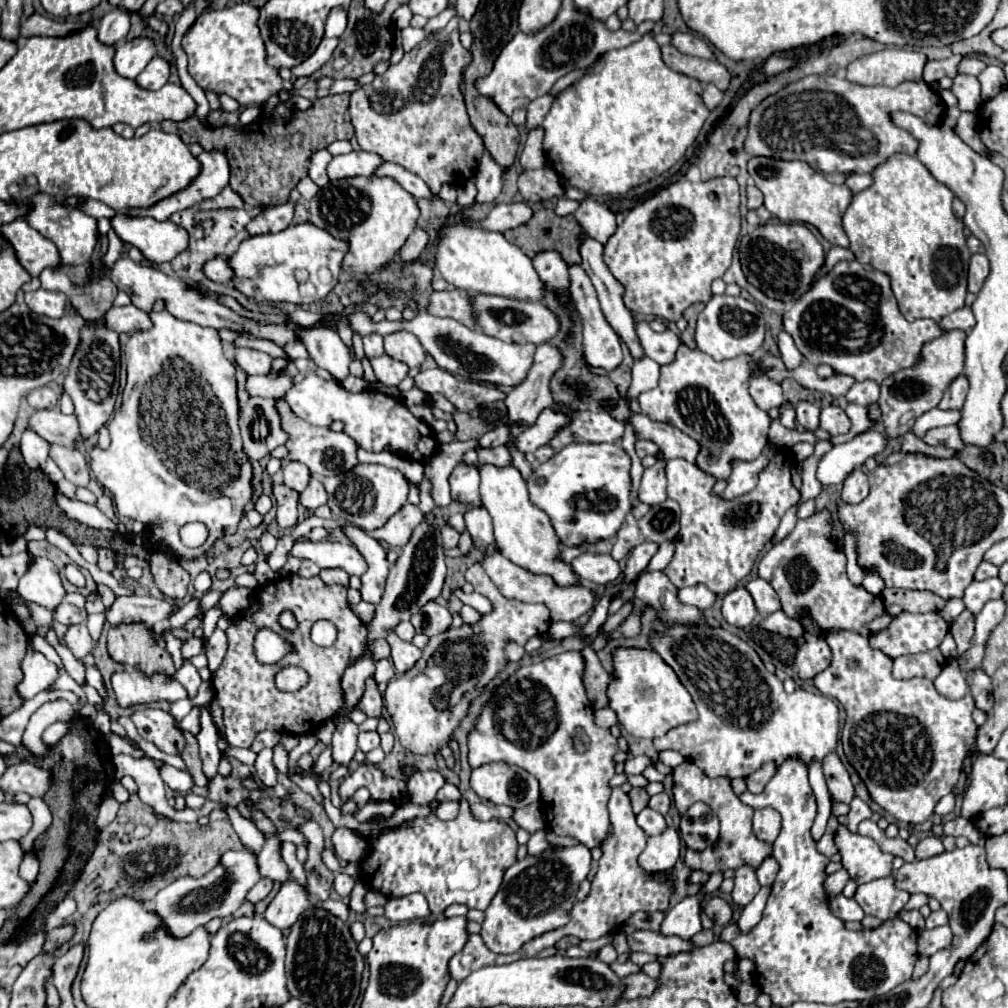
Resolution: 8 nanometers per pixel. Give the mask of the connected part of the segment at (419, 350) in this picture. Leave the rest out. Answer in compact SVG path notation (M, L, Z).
M398 330L384 336L384 350L388 356L408 364L410 368L418 368L426 356L420 340L416 340L416 336L406 330Z

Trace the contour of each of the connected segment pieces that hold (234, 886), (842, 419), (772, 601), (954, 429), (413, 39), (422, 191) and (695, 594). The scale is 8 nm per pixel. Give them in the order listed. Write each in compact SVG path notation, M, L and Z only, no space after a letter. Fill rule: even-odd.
M230 850L222 856L220 864L204 874L202 878L192 878L192 876L182 876L162 888L154 900L152 900L152 912L160 918L162 928L174 936L174 938L184 938L192 934L198 926L204 926L212 918L230 918L244 902L248 890L260 880L258 868L256 868L256 856L246 852L246 850Z
M826 406L822 408L822 414L820 414L820 428L830 432L830 436L838 436L838 434L848 434L852 428L852 422L842 408Z
M754 578L746 584L746 590L754 598L754 604L756 604L760 616L768 616L768 614L780 610L780 600L778 600L774 588L766 580Z
M958 426L932 428L932 430L926 432L924 442L930 444L930 446L942 444L942 446L948 446L948 448L952 448L952 450L962 450L962 448L964 448L964 442L960 440L960 434L958 434Z
M404 28L400 30L400 36L402 36L402 48L404 52L410 52L412 48L416 48L424 38L426 38L426 32L422 28Z
M384 162L384 168L380 168L380 172L376 172L376 176L392 176L392 178L396 178L402 184L402 188L406 188L414 198L426 198L426 200L436 200L438 198L436 194L432 194L432 190L416 174L404 170L398 164Z
M704 584L682 588L678 592L678 596L680 596L680 602L682 604L690 604L690 606L696 606L700 610L710 608L716 602L716 594L708 586L704 586Z

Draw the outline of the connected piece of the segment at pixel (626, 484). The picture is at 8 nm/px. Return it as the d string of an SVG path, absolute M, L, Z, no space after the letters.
M572 442L532 472L528 478L530 500L550 516L562 544L576 546L612 538L632 508L630 466L632 460L620 444Z

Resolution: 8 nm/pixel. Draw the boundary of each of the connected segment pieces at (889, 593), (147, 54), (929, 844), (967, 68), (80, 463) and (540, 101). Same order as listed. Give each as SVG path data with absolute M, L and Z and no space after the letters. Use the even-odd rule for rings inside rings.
M886 588L882 592L882 600L884 600L886 608L890 608L890 604L896 604L906 612L940 612L944 608L944 604L946 604L934 592L894 590L894 588Z
M140 36L134 40L126 40L116 46L114 68L120 76L134 80L154 56L156 56L156 42L152 38Z
M926 836L920 840L920 844L916 846L916 858L918 860L924 860L924 858L930 858L930 856L936 856L944 852L944 846L942 846L942 840L936 838L936 836Z
M964 57L958 65L958 73L962 74L980 74L985 68L985 63L975 57Z
M52 444L52 458L64 472L64 478L74 486L88 486L90 482L90 466L82 450L78 448L60 448Z
M544 94L544 96L536 98L536 100L532 100L532 102L526 106L526 110L528 110L526 126L528 126L528 128L534 128L534 126L542 124L542 120L544 120L544 116L548 114L548 110L550 110L550 106L552 106L554 100L556 100L556 94Z

